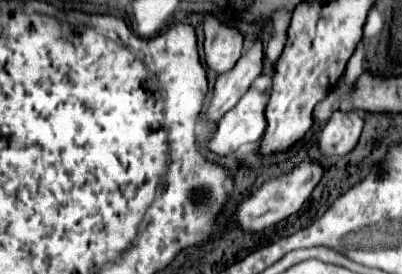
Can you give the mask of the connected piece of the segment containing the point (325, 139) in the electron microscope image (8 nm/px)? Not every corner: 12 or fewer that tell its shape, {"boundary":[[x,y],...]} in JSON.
{"boundary":[[334,111],[320,135],[324,157],[344,157],[358,143],[362,119]]}

